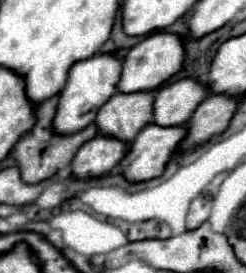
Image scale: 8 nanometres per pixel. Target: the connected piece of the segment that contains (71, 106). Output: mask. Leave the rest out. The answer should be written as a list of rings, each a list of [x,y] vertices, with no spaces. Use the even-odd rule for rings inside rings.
[[[115,52],[95,54],[87,60],[79,60],[77,64],[73,64],[73,68],[69,70],[67,84],[59,96],[59,106],[57,106],[57,114],[53,120],[53,128],[65,134],[65,132],[77,132],[89,126],[93,122],[93,116],[97,116],[97,108],[101,108],[101,104],[105,104],[105,100],[109,100],[109,96],[117,92],[117,80],[121,78],[121,64],[123,60]]]

